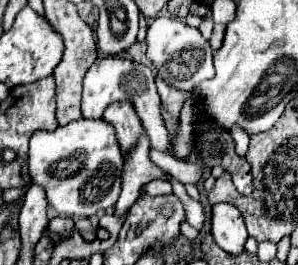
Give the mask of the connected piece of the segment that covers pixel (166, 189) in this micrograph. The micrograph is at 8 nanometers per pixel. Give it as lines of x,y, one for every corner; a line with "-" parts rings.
153,180
146,185
144,193
150,196
168,195
169,192
173,192
171,184
169,182
163,182
163,180

